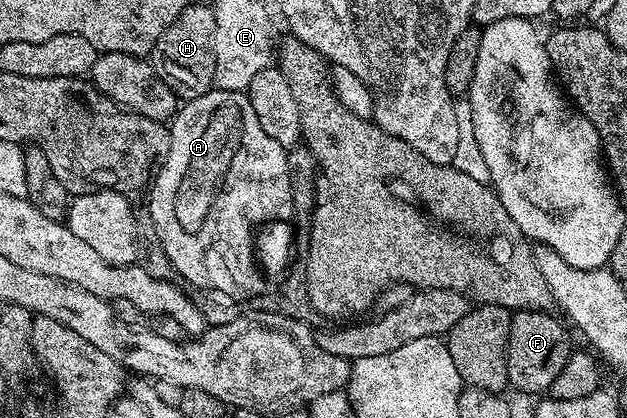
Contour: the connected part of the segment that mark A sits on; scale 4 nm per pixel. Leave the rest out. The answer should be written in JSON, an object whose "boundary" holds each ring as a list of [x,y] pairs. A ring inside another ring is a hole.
{"boundary":[[[216,88],[211,92],[204,92],[201,96],[191,97],[188,104],[179,109],[170,120],[170,150],[163,153],[162,160],[164,165],[160,168],[160,173],[154,176],[150,184],[148,196],[148,212],[152,215],[152,224],[156,227],[155,239],[164,247],[164,253],[168,263],[182,274],[184,284],[190,286],[193,284],[196,288],[209,288],[212,292],[221,292],[224,296],[253,296],[259,297],[265,291],[265,277],[258,267],[256,250],[254,247],[254,233],[261,225],[272,221],[291,221],[294,216],[292,207],[292,172],[288,169],[288,152],[262,126],[258,123],[258,114],[254,114],[254,106],[250,106],[247,95],[244,92],[227,92],[221,88]]]}

